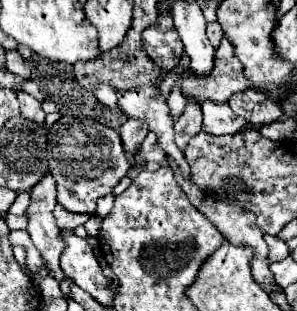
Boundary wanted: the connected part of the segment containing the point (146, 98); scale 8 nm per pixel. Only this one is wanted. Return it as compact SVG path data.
M136 87L132 91L116 91L118 95L118 107L128 117L142 119L150 125L150 131L158 135L160 147L166 151L166 155L172 155L178 163L184 177L190 177L190 167L184 159L184 153L174 143L174 119L170 115L170 107L166 103L166 97L162 97L158 87Z

